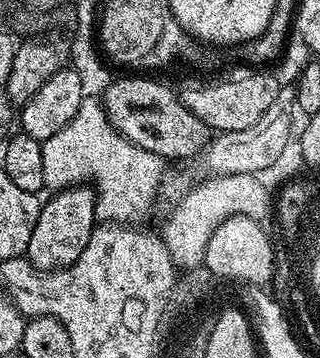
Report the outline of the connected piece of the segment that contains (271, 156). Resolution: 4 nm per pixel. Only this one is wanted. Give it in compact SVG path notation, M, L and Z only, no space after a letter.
M287 85L280 90L273 105L269 105L269 109L261 113L257 125L249 125L249 129L218 132L208 142L201 155L203 167L207 170L206 174L211 177L217 175L262 176L262 171L269 170L286 153L290 143L292 146L291 130L295 127L295 115L297 116L295 89L294 86Z

